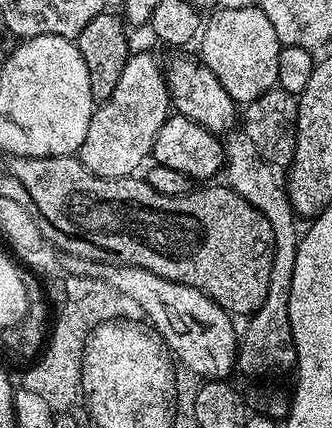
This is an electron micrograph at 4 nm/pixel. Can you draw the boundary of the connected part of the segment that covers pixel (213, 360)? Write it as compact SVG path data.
M72 257L64 260L66 272L70 276L84 276L98 281L104 281L117 288L126 300L138 303L145 310L144 318L163 337L163 341L169 346L170 352L178 364L194 373L205 381L225 381L230 378L229 374L238 366L238 344L239 331L233 328L234 320L228 311L221 308L217 302L203 294L199 289L191 289L182 283L167 281L147 269L138 267L114 267L107 263L96 263L90 259L74 259Z

